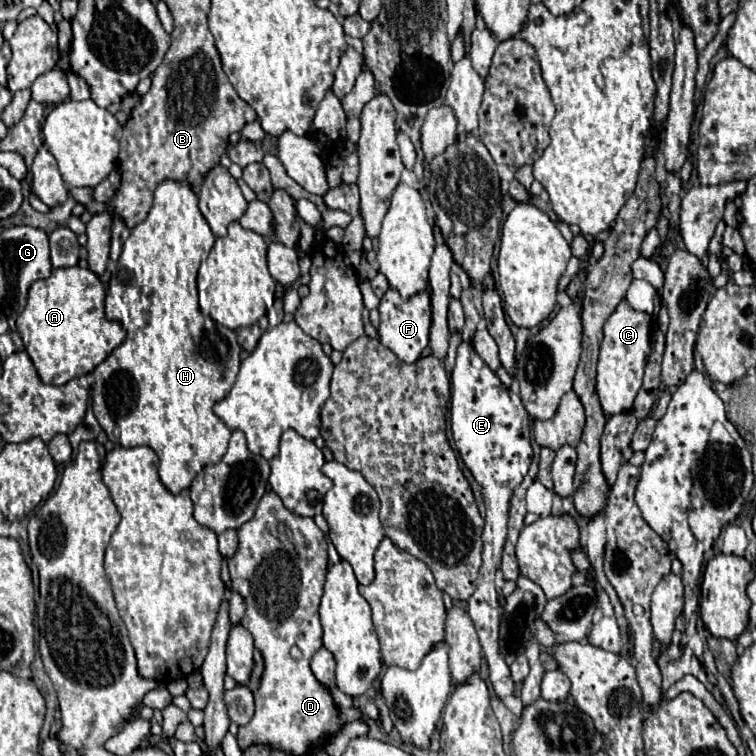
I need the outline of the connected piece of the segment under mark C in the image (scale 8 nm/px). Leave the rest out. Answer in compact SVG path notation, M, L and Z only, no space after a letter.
M625 298L607 318L603 326L605 336L601 342L597 364L597 394L605 416L631 410L635 396L643 384L645 366L649 362L647 358L651 354L651 328L653 328L653 316L633 310Z

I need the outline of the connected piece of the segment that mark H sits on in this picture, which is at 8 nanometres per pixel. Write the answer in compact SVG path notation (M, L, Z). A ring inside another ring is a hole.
M167 180L155 190L155 202L147 220L131 230L107 284L107 318L121 322L127 338L93 370L93 412L111 442L115 442L117 426L121 446L149 446L155 450L159 456L159 478L171 494L187 490L205 466L217 464L217 460L225 456L231 438L231 430L215 416L213 406L223 400L235 384L241 364L241 346L233 330L213 322L209 316L205 316L205 320L197 304L197 268L213 248L213 242L215 236L197 208L197 196L191 186ZM211 350L221 356L225 354L225 360L221 360L221 364L205 360L205 356L213 354Z

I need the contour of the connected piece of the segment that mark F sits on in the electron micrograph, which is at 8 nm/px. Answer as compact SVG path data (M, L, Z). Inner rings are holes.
M389 288L387 294L381 298L379 304L381 324L379 324L379 340L387 348L391 348L399 360L405 364L417 362L421 352L429 344L429 326L431 326L431 306L429 306L429 292L421 292L413 296L413 300L401 300L395 288Z

